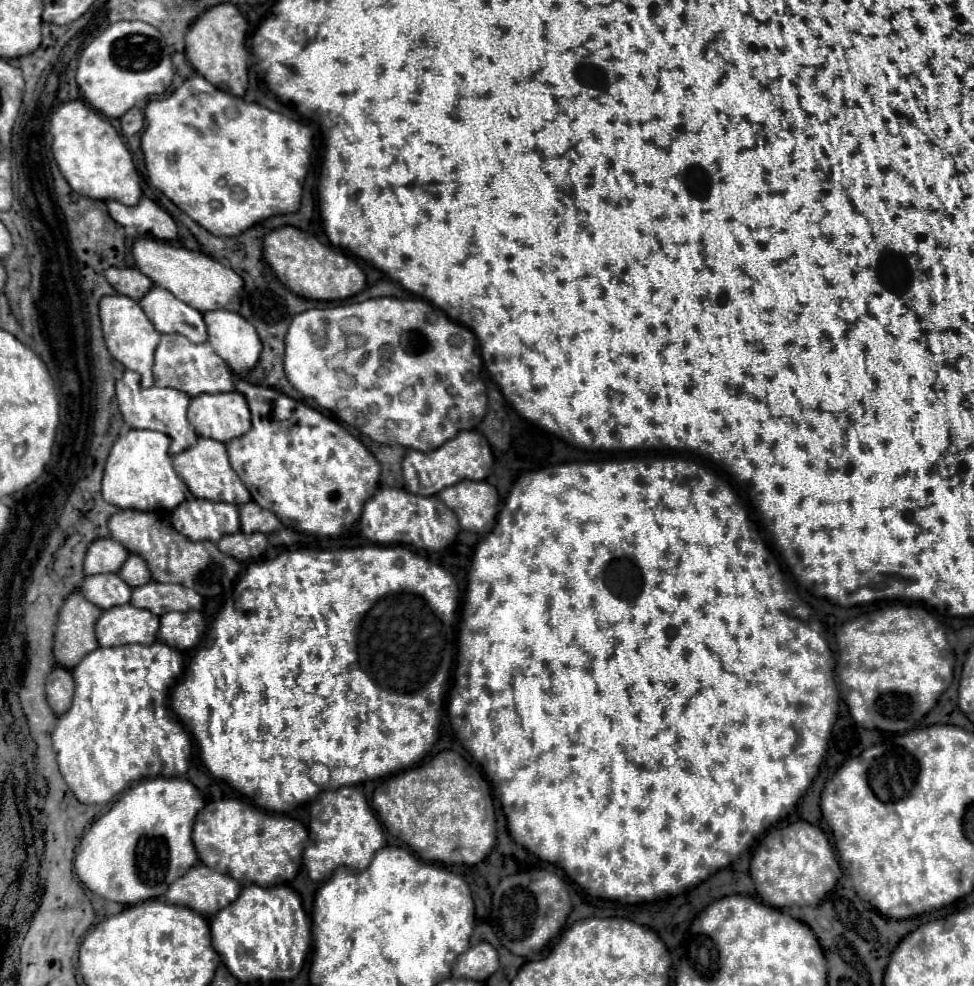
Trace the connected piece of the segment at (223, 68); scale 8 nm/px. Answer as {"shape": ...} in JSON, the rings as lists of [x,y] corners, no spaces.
{"shape":[[[217,4],[203,12],[189,28],[185,36],[185,56],[191,66],[217,88],[243,96],[247,90],[247,48],[245,48],[247,20],[233,4]]]}

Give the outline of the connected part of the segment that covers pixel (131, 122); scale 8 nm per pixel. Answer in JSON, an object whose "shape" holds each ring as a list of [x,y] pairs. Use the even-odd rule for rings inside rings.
{"shape":[[[131,108],[129,112],[125,112],[121,116],[121,130],[123,134],[129,138],[133,134],[137,134],[143,128],[143,110],[141,108]]]}

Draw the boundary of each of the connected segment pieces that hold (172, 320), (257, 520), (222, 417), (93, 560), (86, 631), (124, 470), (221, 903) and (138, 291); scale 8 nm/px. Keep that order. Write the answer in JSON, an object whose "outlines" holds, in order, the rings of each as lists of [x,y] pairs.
{"outlines":[[[[153,286],[151,292],[147,292],[143,300],[139,300],[139,306],[143,308],[143,312],[153,322],[159,334],[175,332],[187,336],[191,342],[207,340],[207,328],[201,312],[181,302],[165,288]]],[[[247,502],[239,506],[239,520],[241,520],[241,530],[251,534],[251,532],[275,532],[281,528],[281,520],[271,512],[261,508],[257,502]]],[[[241,392],[199,394],[191,400],[187,418],[197,436],[229,442],[251,430],[251,414]]],[[[111,538],[95,540],[85,556],[85,574],[99,574],[99,572],[117,572],[123,562],[127,560],[129,552],[119,546],[119,542]]],[[[79,590],[65,598],[59,610],[53,646],[59,666],[73,670],[83,660],[83,656],[99,646],[95,638],[95,622],[99,616],[101,608],[91,604]]],[[[129,430],[121,434],[115,444],[111,446],[105,472],[103,472],[103,498],[109,504],[115,504],[123,510],[165,510],[171,512],[179,506],[187,496],[189,490],[183,480],[175,474],[171,456],[167,452],[171,438],[163,432],[155,430]]],[[[195,864],[165,894],[169,904],[187,906],[203,916],[213,916],[239,896],[241,884],[227,874],[219,874],[205,864]]],[[[107,268],[105,272],[107,282],[123,296],[129,296],[133,300],[139,300],[151,286],[153,282],[141,274],[137,268]]]]}

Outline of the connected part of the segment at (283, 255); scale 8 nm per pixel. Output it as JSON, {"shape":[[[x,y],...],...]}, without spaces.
{"shape":[[[283,226],[269,232],[263,240],[263,257],[277,278],[303,298],[343,300],[359,294],[366,287],[365,274],[352,258],[295,226]]]}

